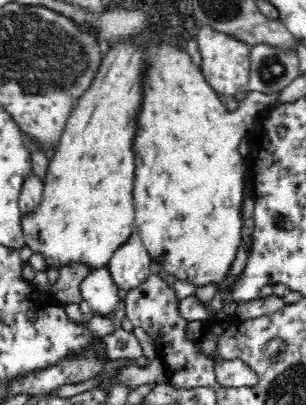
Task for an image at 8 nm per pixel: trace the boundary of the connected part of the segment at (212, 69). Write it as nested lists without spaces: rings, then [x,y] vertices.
[[[202,25],[196,36],[198,52],[200,52],[200,66],[208,84],[224,98],[234,96],[238,92],[248,92],[249,86],[249,48],[244,41],[218,32],[211,26]]]

